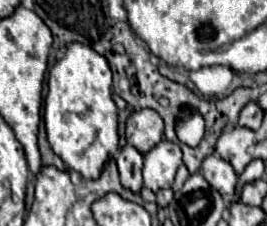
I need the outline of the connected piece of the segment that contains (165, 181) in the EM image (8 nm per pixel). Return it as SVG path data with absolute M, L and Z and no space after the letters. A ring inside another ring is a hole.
M163 139L151 151L143 155L143 183L151 191L169 187L175 179L177 167L183 163L181 147L173 141Z

